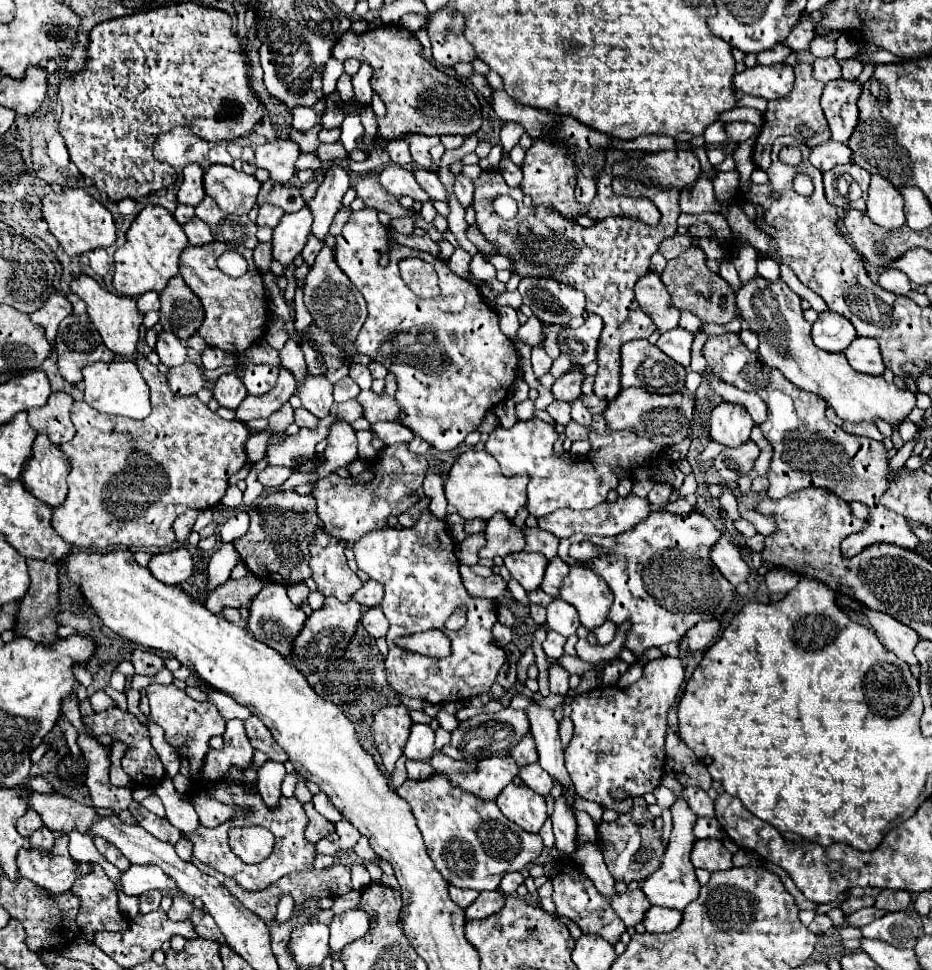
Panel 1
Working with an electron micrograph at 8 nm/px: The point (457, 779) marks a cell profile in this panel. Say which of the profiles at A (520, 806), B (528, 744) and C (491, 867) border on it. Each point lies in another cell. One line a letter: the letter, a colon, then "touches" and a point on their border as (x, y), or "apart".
A: touches (504, 787)
B: touches (514, 760)
C: touches (463, 788)

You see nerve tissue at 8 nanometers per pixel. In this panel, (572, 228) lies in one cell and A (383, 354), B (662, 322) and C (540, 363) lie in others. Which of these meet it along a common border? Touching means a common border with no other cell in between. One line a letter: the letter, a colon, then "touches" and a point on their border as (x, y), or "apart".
A: apart
B: touches (638, 302)
C: apart

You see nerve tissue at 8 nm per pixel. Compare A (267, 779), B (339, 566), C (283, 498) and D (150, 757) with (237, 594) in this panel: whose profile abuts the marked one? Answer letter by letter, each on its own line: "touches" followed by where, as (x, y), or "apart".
A: apart
B: apart
C: touches (258, 576)
D: apart

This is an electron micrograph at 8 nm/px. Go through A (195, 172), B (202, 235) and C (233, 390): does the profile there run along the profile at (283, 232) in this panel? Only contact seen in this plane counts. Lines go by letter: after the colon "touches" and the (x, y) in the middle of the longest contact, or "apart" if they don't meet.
A: apart
B: apart
C: apart

